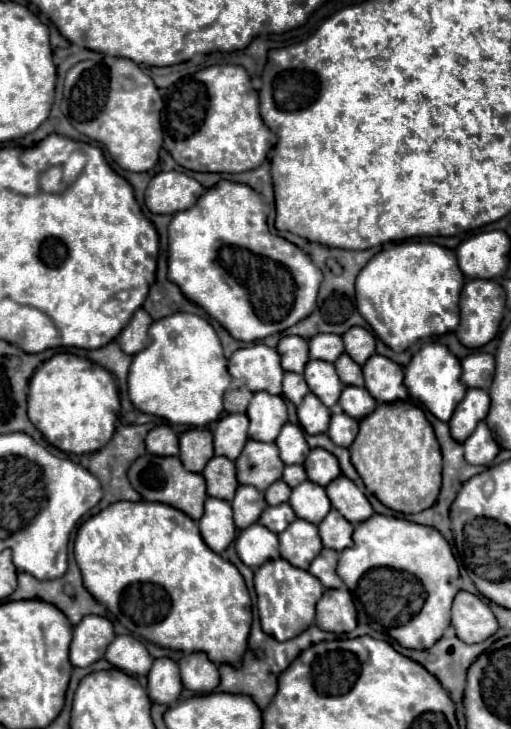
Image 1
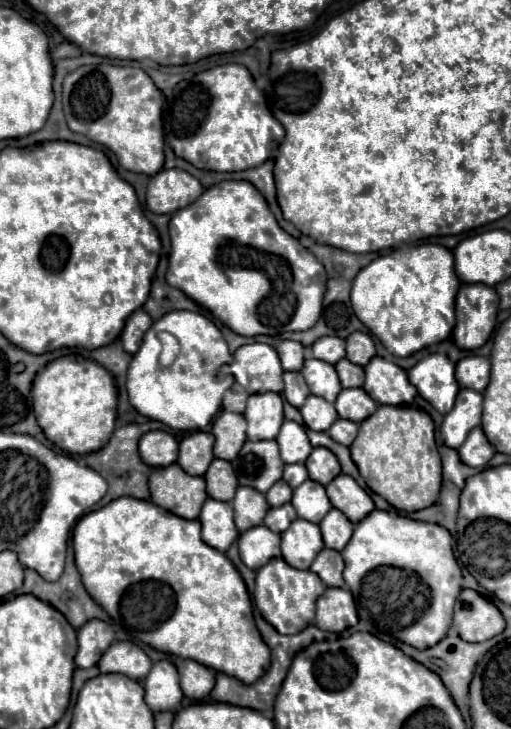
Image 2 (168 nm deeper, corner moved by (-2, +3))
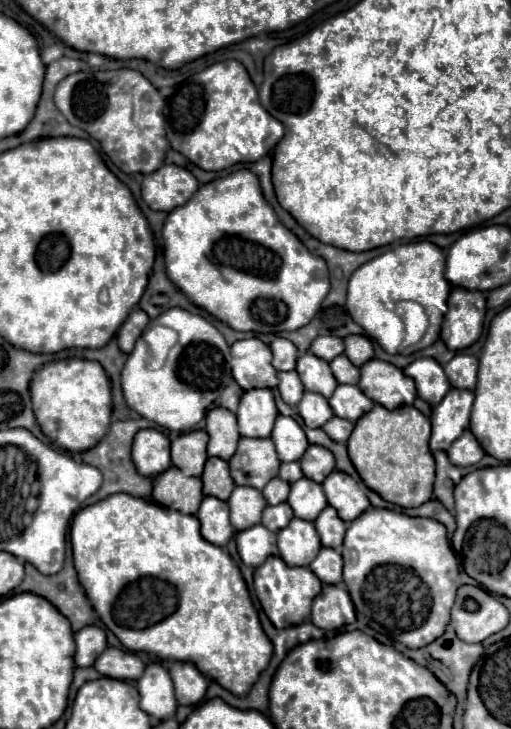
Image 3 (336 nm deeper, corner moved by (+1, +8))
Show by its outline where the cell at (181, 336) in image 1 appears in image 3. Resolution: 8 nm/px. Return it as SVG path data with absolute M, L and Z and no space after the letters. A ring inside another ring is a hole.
M170 308L160 314L152 324L168 326L178 332L178 344L170 350L166 362L158 370L150 370L146 360L146 344L140 338L130 352L122 370L122 390L126 404L140 416L156 422L170 432L192 430L232 380L230 374L230 346L224 336L202 316L190 314L182 308Z

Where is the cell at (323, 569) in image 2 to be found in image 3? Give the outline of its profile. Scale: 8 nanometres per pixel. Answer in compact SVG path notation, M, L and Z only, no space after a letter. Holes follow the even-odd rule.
M322 548L310 564L322 584L342 584L342 556L332 548Z

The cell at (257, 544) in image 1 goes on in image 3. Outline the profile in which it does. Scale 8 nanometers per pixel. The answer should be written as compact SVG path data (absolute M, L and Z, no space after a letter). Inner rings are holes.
M256 524L248 530L238 532L236 542L238 542L238 554L240 554L242 562L250 568L260 566L264 562L264 558L278 554L276 534L272 534L262 524Z

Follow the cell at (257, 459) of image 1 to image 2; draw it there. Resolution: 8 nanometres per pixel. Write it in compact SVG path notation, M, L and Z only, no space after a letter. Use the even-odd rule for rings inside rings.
M247 441L233 461L233 467L239 485L267 493L281 479L285 463L279 457L279 445L275 441Z

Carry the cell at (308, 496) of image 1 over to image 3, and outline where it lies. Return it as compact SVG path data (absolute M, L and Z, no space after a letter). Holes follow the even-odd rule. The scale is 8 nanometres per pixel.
M300 478L300 482L294 482L290 486L290 496L286 502L292 506L294 516L304 520L316 520L320 510L328 506L322 486L308 478Z

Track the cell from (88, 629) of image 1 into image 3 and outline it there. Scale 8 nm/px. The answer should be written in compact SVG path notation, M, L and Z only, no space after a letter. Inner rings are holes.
M86 626L76 636L76 654L74 662L76 666L92 666L94 660L106 650L106 634L98 626Z

